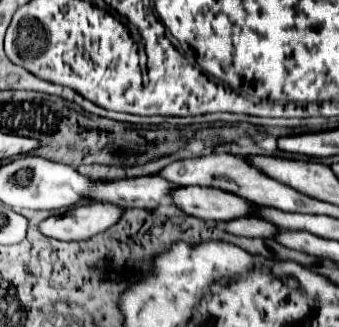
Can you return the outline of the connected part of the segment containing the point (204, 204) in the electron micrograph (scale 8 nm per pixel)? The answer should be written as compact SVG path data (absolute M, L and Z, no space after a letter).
M177 187L177 191L169 191L169 201L175 207L181 207L181 211L185 211L187 215L197 215L199 219L205 221L227 221L227 219L235 219L235 217L249 217L253 203L247 199L241 199L237 195L225 193L221 189L211 189L211 187Z

